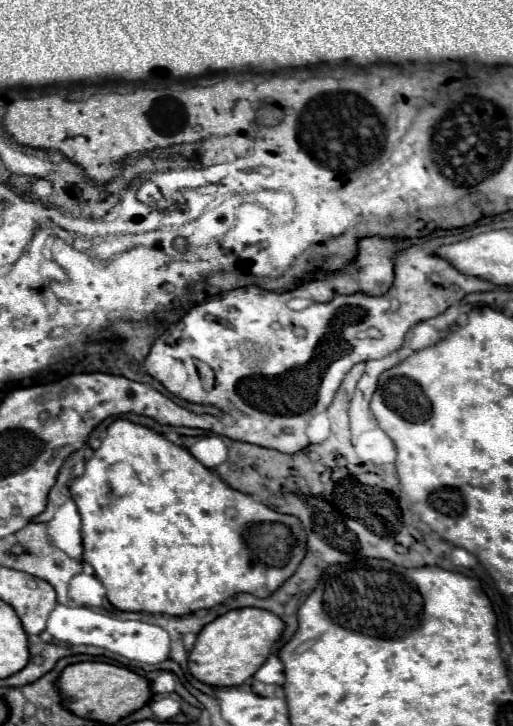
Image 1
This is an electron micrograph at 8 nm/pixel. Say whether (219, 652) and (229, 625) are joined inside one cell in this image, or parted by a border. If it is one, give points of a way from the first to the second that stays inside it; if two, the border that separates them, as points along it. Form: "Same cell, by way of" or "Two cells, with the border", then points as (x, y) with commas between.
Same cell, by way of (227, 637)

